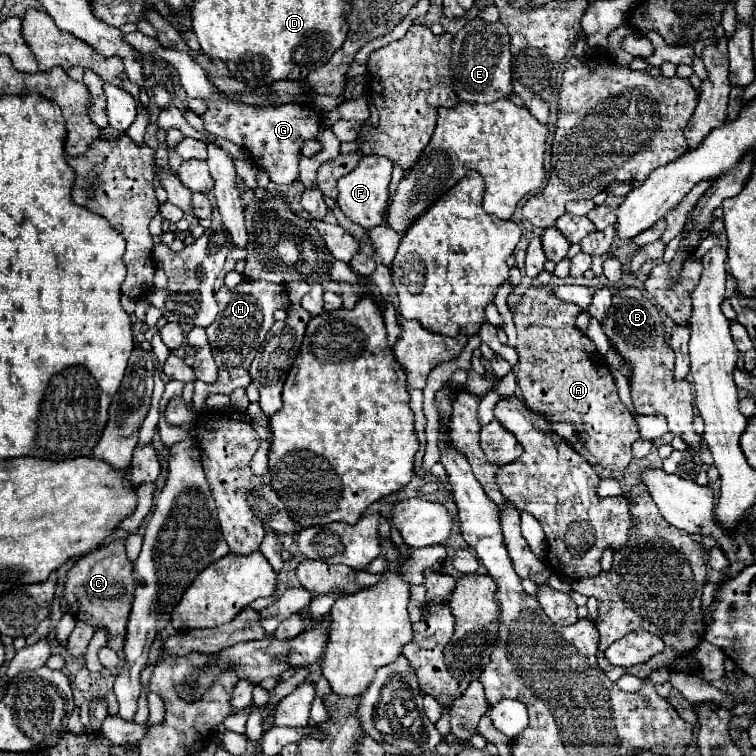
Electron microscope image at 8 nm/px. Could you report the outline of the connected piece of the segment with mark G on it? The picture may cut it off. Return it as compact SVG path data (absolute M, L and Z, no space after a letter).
M133 31L125 35L125 41L141 51L141 53L157 53L159 57L163 57L167 63L175 65L175 69L181 75L181 85L185 87L187 95L191 97L201 97L207 101L209 109L203 115L205 121L205 129L213 135L219 135L223 139L229 139L233 143L237 143L239 147L247 147L247 151L251 153L253 161L257 167L265 169L271 177L273 183L277 185L289 185L299 177L299 167L297 167L297 159L299 159L299 151L305 139L311 139L317 135L319 127L321 127L321 117L319 113L311 113L311 109L297 105L297 103L287 103L287 105L243 105L243 101L227 101L227 95L221 93L207 77L207 73L185 53L181 51L171 51L171 49L163 49L157 39L143 35L141 31Z

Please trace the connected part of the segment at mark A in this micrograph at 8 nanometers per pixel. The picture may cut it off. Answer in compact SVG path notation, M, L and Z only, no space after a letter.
M529 287L525 295L521 295L519 303L513 307L513 321L517 327L517 353L519 353L519 371L517 371L517 383L523 393L523 399L527 405L551 421L573 421L577 425L577 433L581 441L589 447L589 451L597 457L625 457L627 451L617 445L633 445L635 439L639 439L637 421L629 413L629 409L621 403L617 395L617 387L613 383L613 377L607 369L607 363L601 355L597 355L595 345L575 327L575 319L581 313L581 307L575 303L561 301L553 287Z

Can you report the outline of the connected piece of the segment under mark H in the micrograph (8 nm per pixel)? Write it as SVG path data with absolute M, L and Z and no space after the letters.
M241 281L235 289L227 289L225 285L215 291L215 299L219 303L219 315L217 319L207 327L207 337L209 345L213 349L215 363L219 367L219 377L213 383L205 383L195 379L195 395L193 395L193 405L197 409L203 409L205 397L211 393L223 393L229 395L237 387L247 387L251 383L249 377L249 365L265 341L271 325L275 323L273 313L277 309L287 309L289 307L289 297L287 289L277 283L269 281Z

